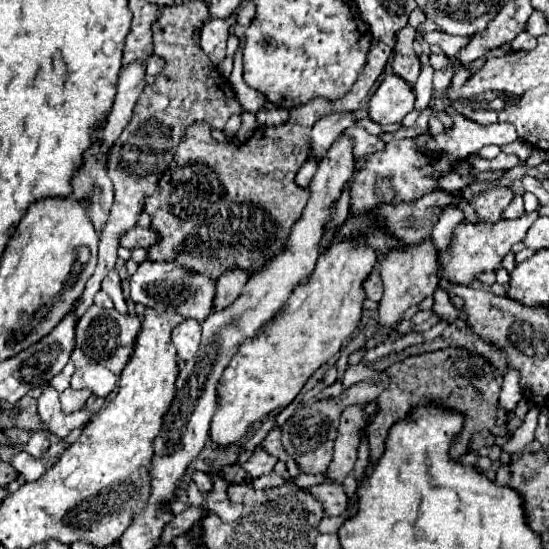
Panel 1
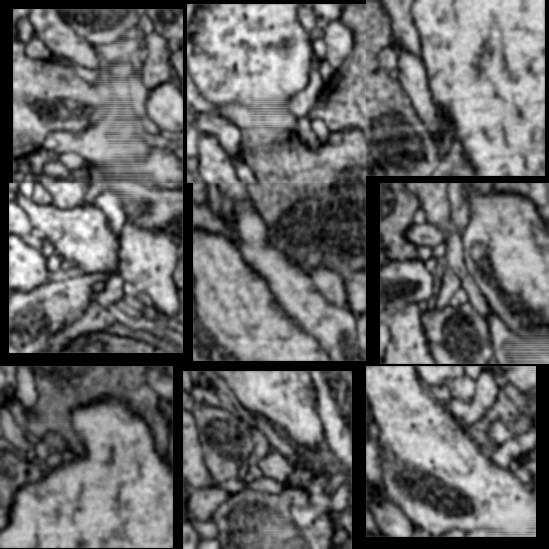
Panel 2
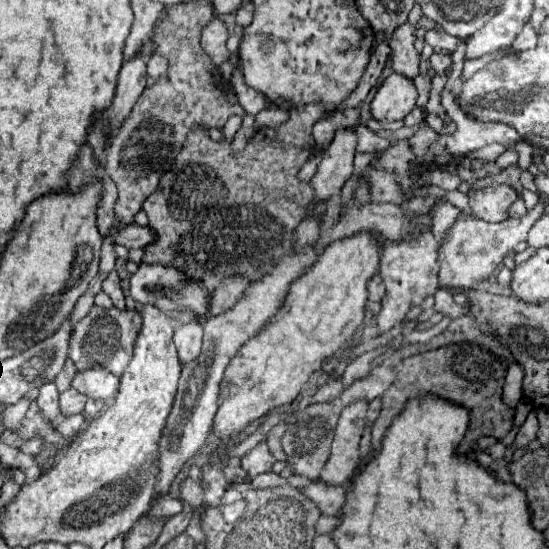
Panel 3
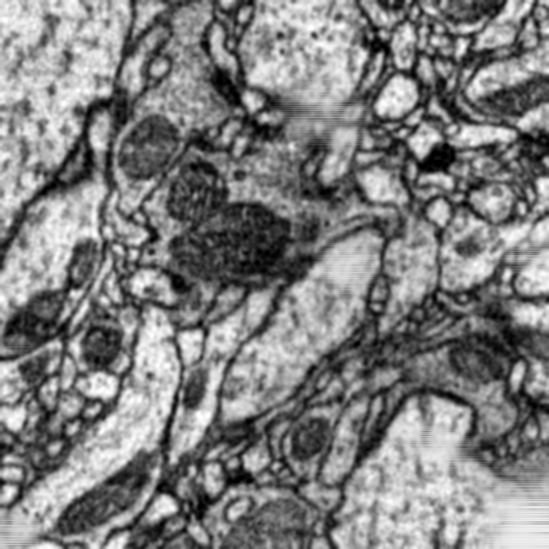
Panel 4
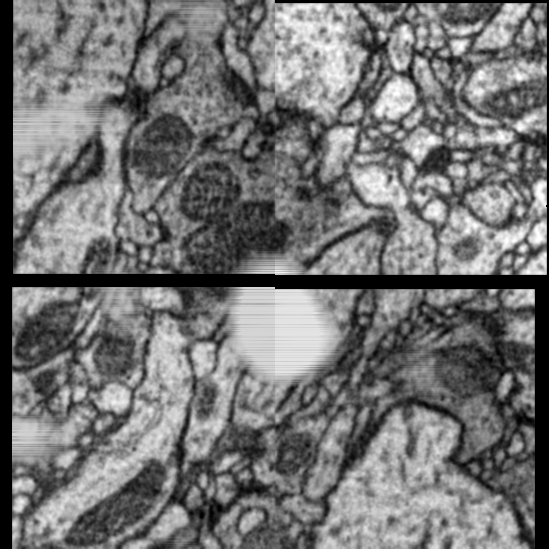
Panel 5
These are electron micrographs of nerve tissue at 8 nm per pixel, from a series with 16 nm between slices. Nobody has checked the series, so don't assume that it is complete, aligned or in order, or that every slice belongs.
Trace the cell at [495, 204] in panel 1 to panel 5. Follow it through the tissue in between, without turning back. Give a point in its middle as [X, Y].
[492, 203]

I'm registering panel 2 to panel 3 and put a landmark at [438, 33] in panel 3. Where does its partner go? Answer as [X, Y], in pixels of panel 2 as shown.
[123, 41]

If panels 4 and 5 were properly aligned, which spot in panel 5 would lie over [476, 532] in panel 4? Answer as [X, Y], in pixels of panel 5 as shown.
[461, 546]

